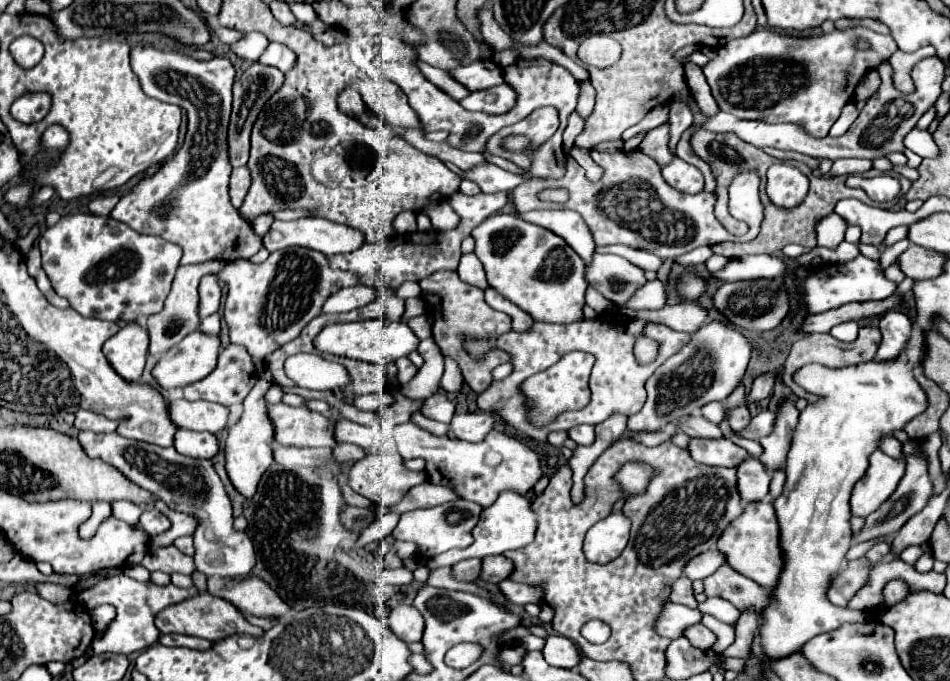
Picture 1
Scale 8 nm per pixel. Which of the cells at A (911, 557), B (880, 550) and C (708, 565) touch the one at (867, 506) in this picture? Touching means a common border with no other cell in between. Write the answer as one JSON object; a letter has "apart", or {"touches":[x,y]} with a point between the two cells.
{"A":"apart","B":"apart","C":"apart"}

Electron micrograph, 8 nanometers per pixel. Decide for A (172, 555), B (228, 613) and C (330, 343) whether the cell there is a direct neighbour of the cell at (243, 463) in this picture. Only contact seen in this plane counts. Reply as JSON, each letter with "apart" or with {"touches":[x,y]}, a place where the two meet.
{"A":"apart","B":"apart","C":"apart"}

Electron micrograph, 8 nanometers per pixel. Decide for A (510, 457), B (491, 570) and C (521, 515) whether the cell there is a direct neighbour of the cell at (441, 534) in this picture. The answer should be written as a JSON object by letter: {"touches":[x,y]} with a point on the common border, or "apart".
{"A":{"touches":[472,501]},"B":"apart","C":{"touches":[457,547]}}

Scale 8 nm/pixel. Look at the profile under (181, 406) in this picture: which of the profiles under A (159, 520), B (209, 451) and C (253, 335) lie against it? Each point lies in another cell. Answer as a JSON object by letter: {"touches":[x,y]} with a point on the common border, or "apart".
{"A":"apart","B":{"touches":[197,430]},"C":"apart"}

